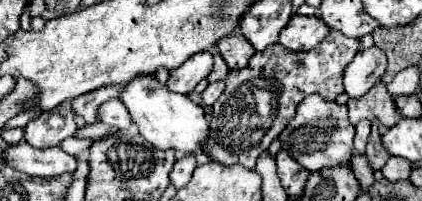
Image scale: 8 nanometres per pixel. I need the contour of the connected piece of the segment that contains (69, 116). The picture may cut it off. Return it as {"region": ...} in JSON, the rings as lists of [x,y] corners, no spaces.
{"region":[[[55,107],[49,113],[41,113],[25,127],[25,141],[31,147],[55,147],[63,139],[71,137],[77,129],[75,113],[69,107]]]}

